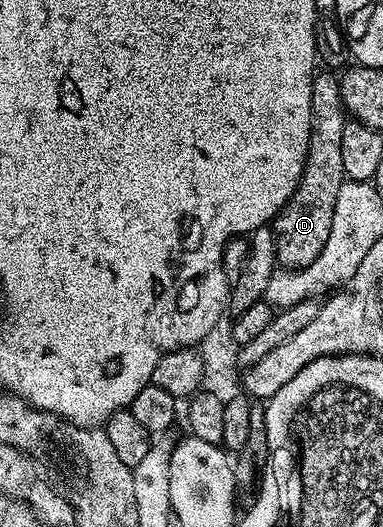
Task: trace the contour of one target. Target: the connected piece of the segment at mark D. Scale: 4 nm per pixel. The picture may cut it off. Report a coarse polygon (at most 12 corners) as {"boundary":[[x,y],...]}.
{"boundary":[[314,73],[307,160],[273,217],[277,266],[323,252],[343,172],[336,73]]}

